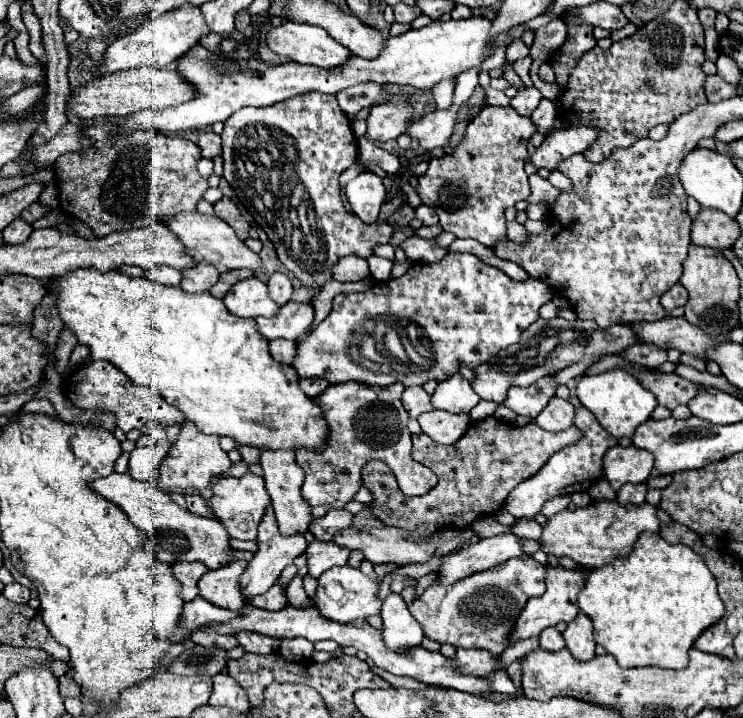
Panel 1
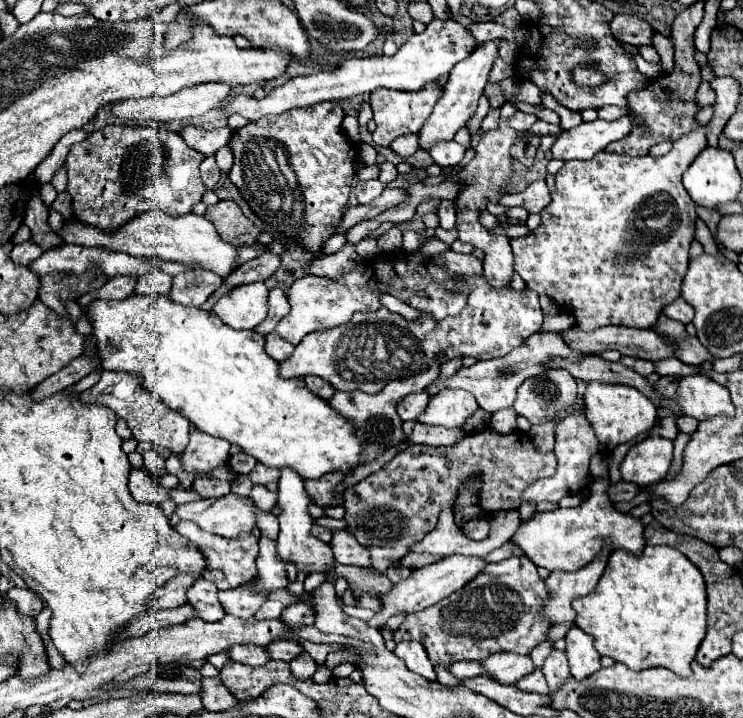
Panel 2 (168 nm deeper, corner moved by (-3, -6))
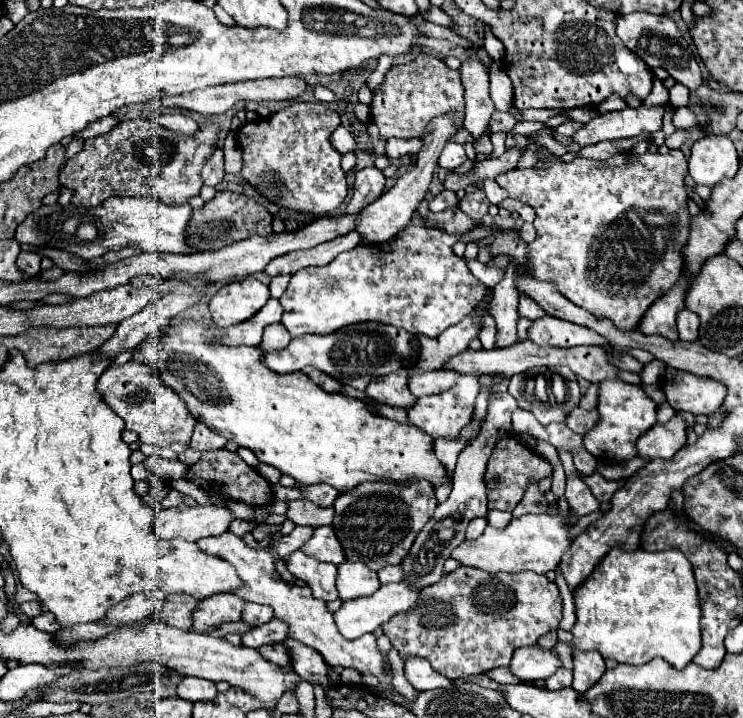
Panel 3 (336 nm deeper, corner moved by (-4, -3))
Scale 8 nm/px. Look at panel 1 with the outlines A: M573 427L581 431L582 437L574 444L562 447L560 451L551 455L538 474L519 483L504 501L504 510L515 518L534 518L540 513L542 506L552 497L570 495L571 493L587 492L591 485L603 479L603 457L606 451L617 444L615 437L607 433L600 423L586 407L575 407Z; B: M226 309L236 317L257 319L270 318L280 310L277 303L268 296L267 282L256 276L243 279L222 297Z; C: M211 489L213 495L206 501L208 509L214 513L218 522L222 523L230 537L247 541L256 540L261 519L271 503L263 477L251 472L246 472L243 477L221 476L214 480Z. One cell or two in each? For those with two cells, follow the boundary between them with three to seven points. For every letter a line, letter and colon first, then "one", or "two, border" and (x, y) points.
A: one
B: one
C: one

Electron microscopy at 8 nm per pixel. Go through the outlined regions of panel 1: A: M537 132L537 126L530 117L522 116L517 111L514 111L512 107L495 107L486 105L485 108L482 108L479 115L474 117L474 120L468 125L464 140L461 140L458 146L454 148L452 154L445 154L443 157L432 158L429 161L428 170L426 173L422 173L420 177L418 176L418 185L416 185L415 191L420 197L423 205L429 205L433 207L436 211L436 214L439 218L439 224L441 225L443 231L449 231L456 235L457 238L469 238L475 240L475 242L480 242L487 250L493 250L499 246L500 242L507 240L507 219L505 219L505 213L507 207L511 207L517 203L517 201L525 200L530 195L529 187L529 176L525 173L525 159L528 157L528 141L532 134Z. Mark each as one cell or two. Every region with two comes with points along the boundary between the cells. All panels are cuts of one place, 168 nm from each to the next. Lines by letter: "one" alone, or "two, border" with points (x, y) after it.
A: one

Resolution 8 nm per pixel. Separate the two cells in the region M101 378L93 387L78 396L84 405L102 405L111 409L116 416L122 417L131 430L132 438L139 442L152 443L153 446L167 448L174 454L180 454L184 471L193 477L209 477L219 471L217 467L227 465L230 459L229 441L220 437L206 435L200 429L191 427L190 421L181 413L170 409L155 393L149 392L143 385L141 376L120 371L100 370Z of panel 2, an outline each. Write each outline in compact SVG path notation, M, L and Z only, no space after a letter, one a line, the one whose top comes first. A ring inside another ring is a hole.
M100 370L101 378L93 387L87 389L87 391L81 392L78 396L80 403L84 405L102 405L105 408L111 409L116 413L116 416L122 417L127 423L127 427L131 430L132 438L139 442L152 443L153 446L167 448L174 454L181 454L190 441L190 421L186 417L183 417L181 413L170 409L165 405L161 398L155 393L149 392L143 385L141 376L132 375L130 373L122 373L120 371L106 371Z
M191 427L190 441L180 454L181 465L193 477L209 477L219 471L217 467L228 464L229 450L229 441L206 435L200 429Z

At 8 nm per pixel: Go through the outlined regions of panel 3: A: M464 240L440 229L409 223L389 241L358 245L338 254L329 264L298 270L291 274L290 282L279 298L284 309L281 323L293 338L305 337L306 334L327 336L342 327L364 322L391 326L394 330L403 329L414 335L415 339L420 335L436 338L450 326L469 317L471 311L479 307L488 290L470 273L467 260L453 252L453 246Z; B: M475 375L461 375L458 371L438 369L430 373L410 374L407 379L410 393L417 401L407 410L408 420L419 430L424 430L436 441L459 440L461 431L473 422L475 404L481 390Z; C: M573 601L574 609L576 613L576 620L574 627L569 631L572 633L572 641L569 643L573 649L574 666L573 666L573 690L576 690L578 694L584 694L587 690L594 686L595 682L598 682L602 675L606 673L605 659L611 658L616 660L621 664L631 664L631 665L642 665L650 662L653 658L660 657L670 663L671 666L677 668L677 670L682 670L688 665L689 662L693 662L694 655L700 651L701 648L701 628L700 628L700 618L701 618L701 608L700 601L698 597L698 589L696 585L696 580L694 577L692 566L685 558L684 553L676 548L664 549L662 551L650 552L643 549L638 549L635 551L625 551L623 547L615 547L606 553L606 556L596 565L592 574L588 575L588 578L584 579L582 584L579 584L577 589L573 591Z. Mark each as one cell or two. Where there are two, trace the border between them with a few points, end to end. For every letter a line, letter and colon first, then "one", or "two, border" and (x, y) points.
A: one
B: two, border (461, 376), (448, 389), (421, 396), (417, 399)
C: two, border (573, 649), (583, 651), (596, 650), (604, 659)

